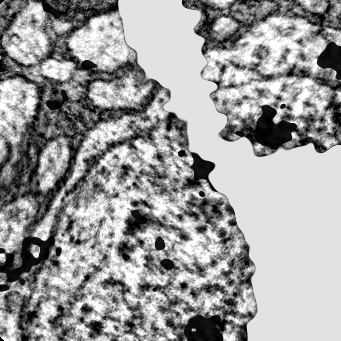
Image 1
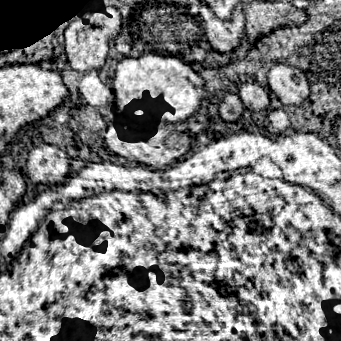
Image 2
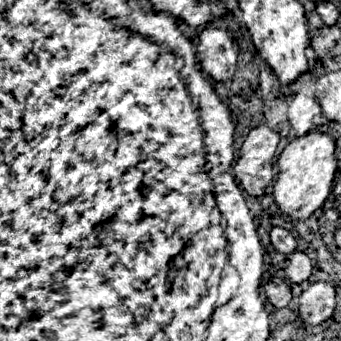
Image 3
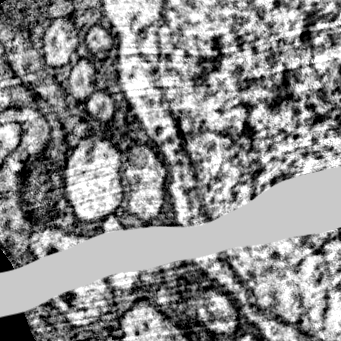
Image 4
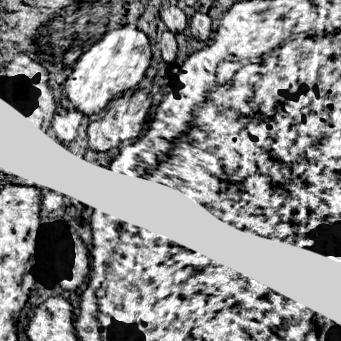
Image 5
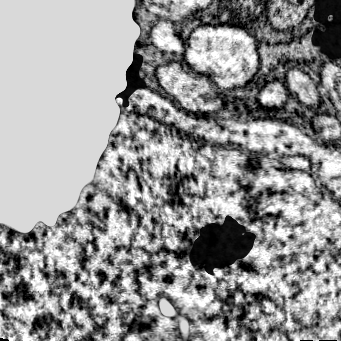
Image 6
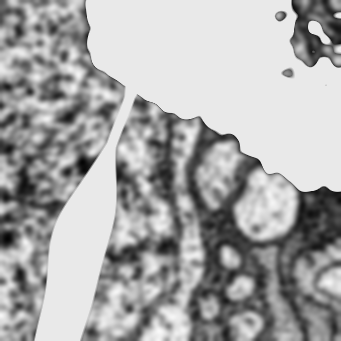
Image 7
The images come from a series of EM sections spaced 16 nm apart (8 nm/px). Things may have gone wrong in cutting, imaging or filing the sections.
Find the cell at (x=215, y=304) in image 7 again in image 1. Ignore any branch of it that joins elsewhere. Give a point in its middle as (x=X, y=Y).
(x=222, y=28)

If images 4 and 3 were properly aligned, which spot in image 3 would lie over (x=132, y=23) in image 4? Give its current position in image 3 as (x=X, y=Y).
(x=241, y=304)

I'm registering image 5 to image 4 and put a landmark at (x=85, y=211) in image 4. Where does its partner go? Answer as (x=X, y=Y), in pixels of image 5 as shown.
(x=74, y=85)

